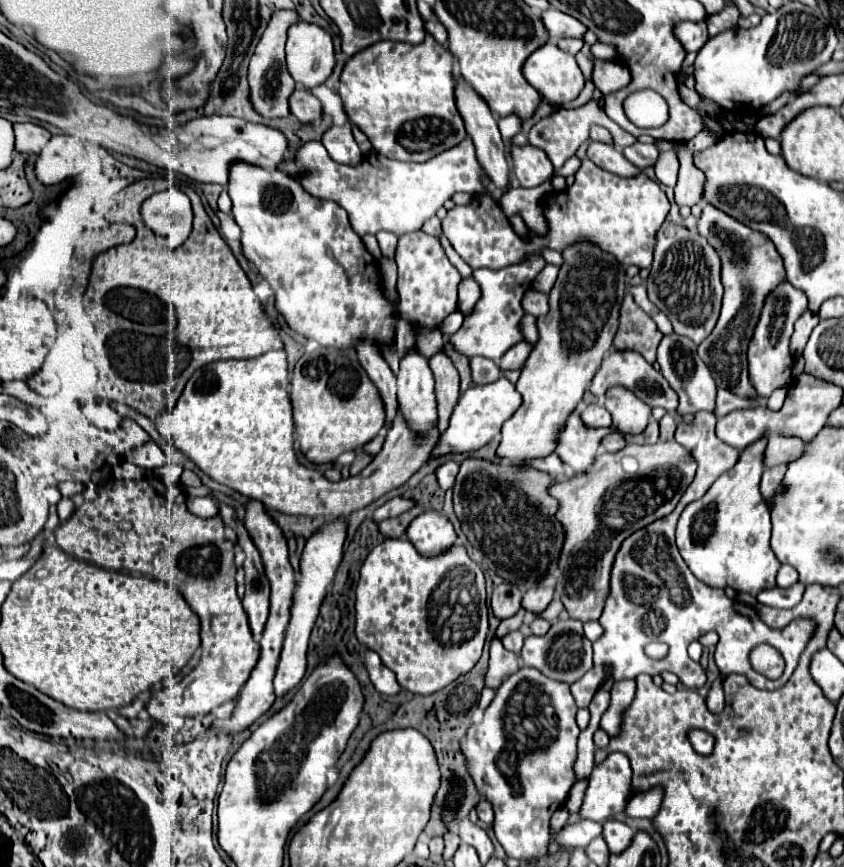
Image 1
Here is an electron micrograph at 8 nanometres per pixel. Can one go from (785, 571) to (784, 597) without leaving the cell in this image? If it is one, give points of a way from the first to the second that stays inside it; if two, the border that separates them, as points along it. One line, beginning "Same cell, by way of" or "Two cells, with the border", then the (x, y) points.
Two cells, with the border (777, 585), (780, 588), (789, 588), (790, 586), (792, 586), (792, 584), (795, 584), (799, 581)

